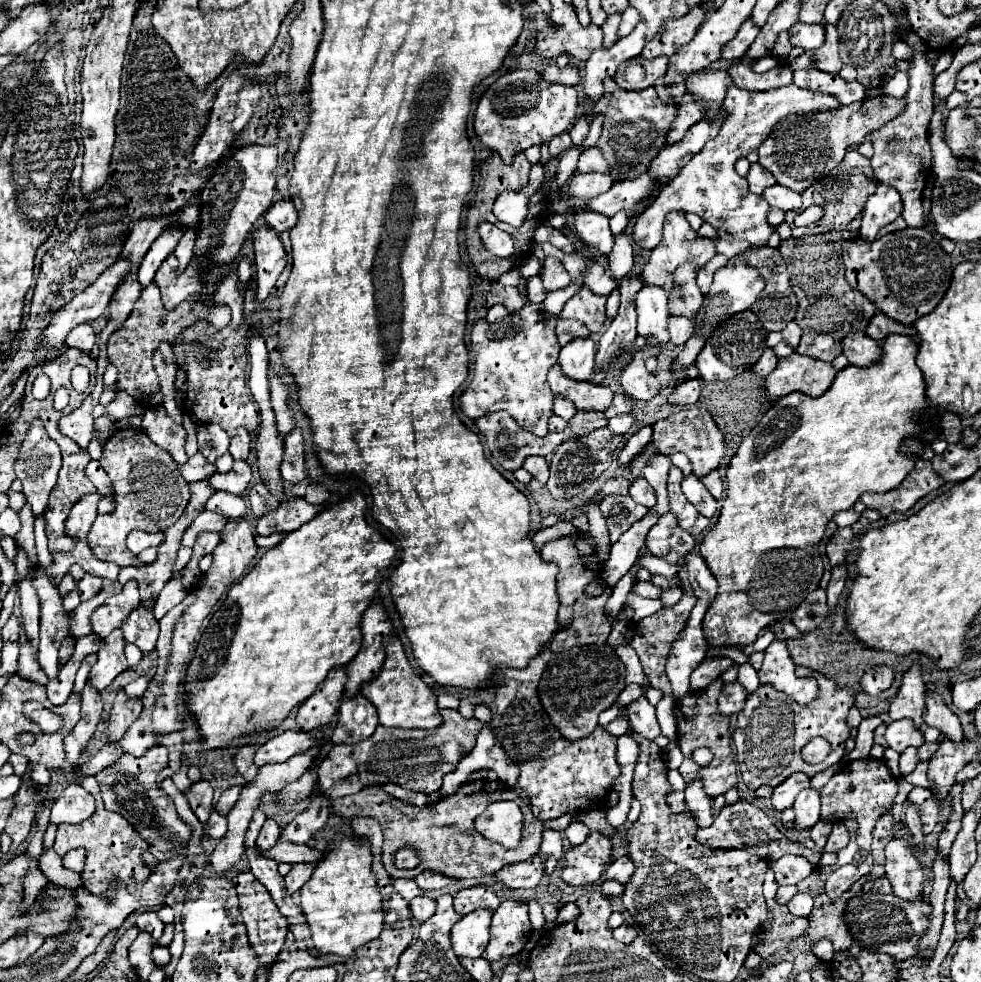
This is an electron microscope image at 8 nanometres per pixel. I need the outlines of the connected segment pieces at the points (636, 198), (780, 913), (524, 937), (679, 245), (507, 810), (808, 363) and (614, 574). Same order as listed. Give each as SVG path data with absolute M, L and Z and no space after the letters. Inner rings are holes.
M643 174L635 180L615 182L605 194L583 200L583 210L593 210L609 218L619 210L625 210L627 214L633 214L633 212L639 214L639 202L657 194L659 192L655 190L655 184L649 178L649 174Z
M773 882L763 886L763 896L773 910L773 918L769 918L753 938L753 952L757 952L763 960L787 948L789 942L803 938L809 928L809 918L793 916L785 904L777 902L777 888L779 886L773 886Z
M505 900L491 920L491 940L483 958L493 962L521 952L531 938L527 900Z
M673 212L669 214L669 218L665 220L665 228L663 228L663 240L659 242L657 248L651 250L651 258L649 262L643 266L643 274L645 274L645 282L653 282L663 286L665 290L669 290L669 286L673 286L673 270L681 264L681 262L695 262L697 266L703 266L705 262L709 262L709 258L715 256L713 250L713 242L709 242L707 238L701 238L685 220L685 214L681 212ZM693 238L697 238L697 242L693 242Z
M514 801L494 802L475 818L475 828L487 840L499 842L505 848L515 848L521 842L523 812Z
M795 352L777 362L777 368L767 376L765 386L771 400L789 392L803 392L815 398L831 386L835 374L837 370L829 362Z
M651 512L645 514L645 518L635 522L627 532L621 534L621 538L615 544L611 544L609 560L603 566L603 578L605 578L607 586L613 588L619 582L619 578L629 572L639 550L643 548L643 540L645 540L647 532L651 530L651 526L657 520L659 520L657 514L651 514Z

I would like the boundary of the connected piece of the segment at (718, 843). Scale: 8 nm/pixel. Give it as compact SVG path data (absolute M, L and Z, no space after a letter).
M737 800L735 804L723 806L719 816L713 820L713 824L707 828L699 828L695 836L699 842L705 842L705 846L709 846L709 848L743 848L743 850L749 850L751 854L757 854L771 862L779 860L785 854L795 854L795 856L805 856L815 866L821 858L819 850L815 852L803 844L791 842L783 834L783 830L779 830L777 824L761 808L757 808L753 802L747 802L747 800Z

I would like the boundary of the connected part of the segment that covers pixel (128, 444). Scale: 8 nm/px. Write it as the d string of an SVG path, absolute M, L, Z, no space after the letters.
M117 430L107 440L107 444L103 446L103 454L101 454L99 462L105 468L105 472L109 474L109 478L113 480L115 510L111 514L105 514L105 516L99 514L97 516L91 532L87 534L87 542L89 542L89 546L91 546L91 550L97 558L105 556L105 560L109 560L113 564L121 564L121 566L133 566L133 564L141 566L141 562L125 546L127 534L133 532L133 530L156 533L159 530L165 530L171 524L175 524L177 518L183 514L187 502L189 502L189 484L181 478L181 474L177 474L177 466L171 460L171 456L167 452L163 452L163 448L153 444L151 438L145 436L143 430Z

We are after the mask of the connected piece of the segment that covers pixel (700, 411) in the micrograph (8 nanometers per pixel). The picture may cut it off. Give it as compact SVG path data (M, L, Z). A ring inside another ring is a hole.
M697 406L683 408L679 412L671 414L669 418L655 422L653 424L653 440L655 440L655 446L659 446L659 450L665 454L675 454L675 452L687 454L687 458L693 464L693 474L697 478L703 478L709 472L717 470L725 456L725 436L717 428L711 414L705 408L697 408Z

